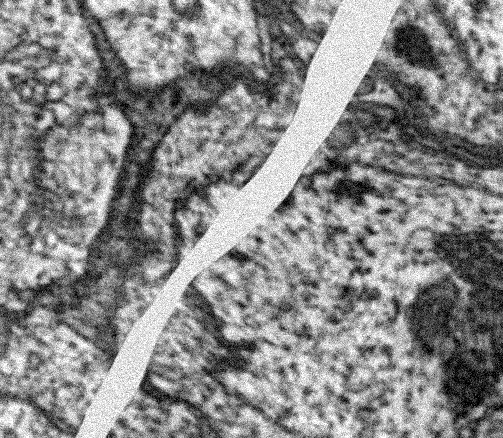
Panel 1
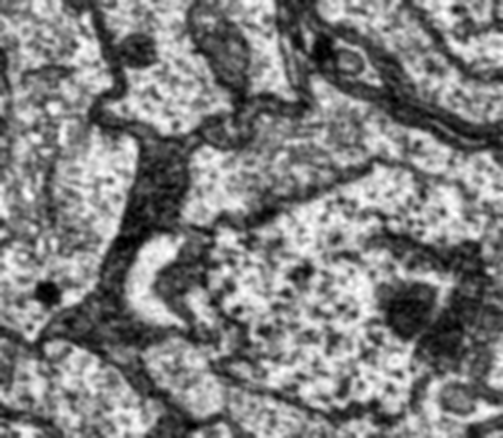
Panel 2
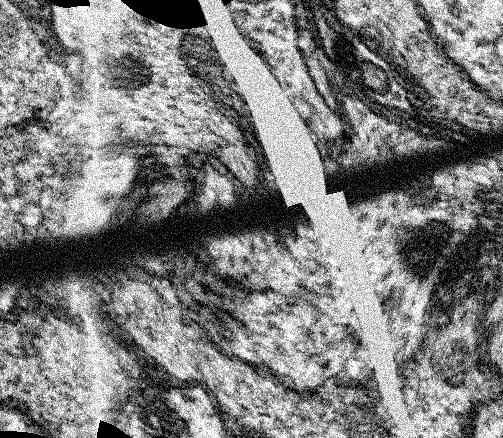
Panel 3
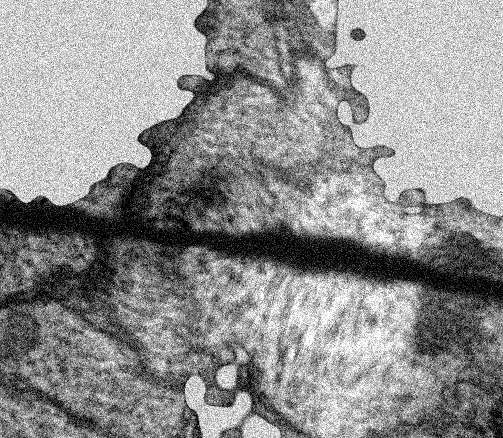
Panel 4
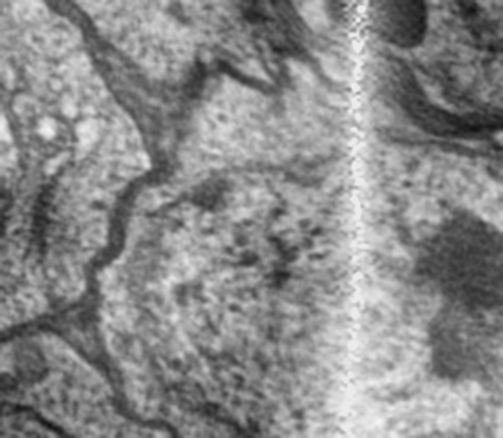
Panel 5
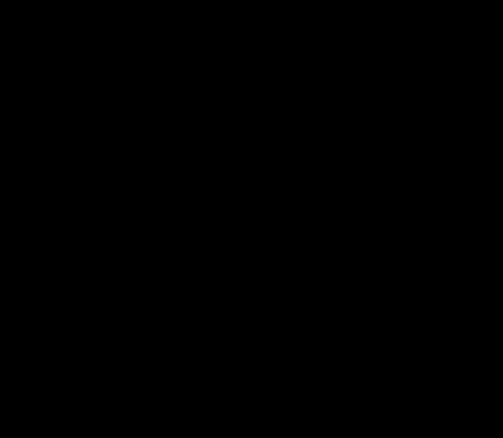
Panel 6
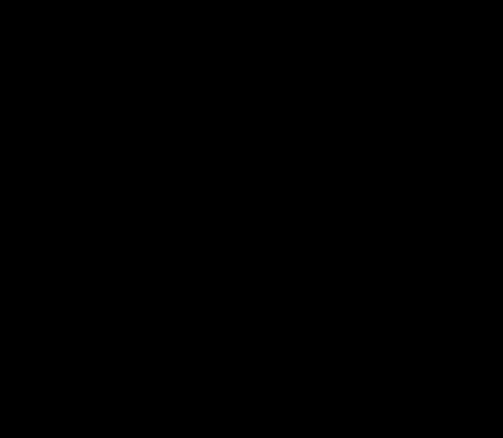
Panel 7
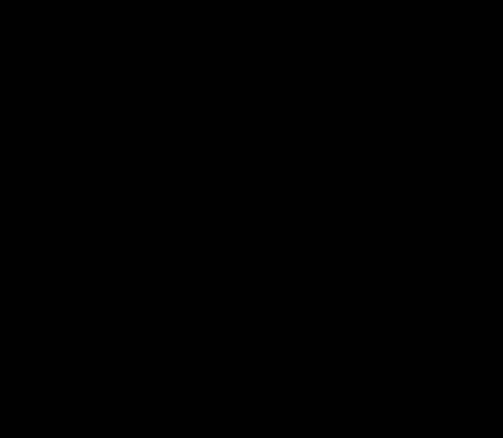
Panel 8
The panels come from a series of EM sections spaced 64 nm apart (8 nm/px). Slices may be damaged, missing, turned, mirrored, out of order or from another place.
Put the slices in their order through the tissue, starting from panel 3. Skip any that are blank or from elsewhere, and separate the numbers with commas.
3, 2, 1, 4, 5

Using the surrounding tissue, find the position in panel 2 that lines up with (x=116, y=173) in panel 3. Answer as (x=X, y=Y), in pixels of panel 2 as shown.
(x=124, y=156)

